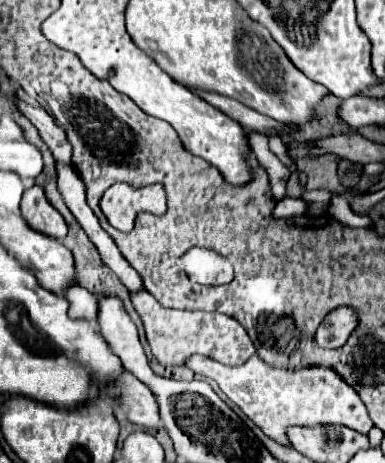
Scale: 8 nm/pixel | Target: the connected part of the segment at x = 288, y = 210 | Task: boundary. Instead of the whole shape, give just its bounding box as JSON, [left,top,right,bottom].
[275,197,307,219]

